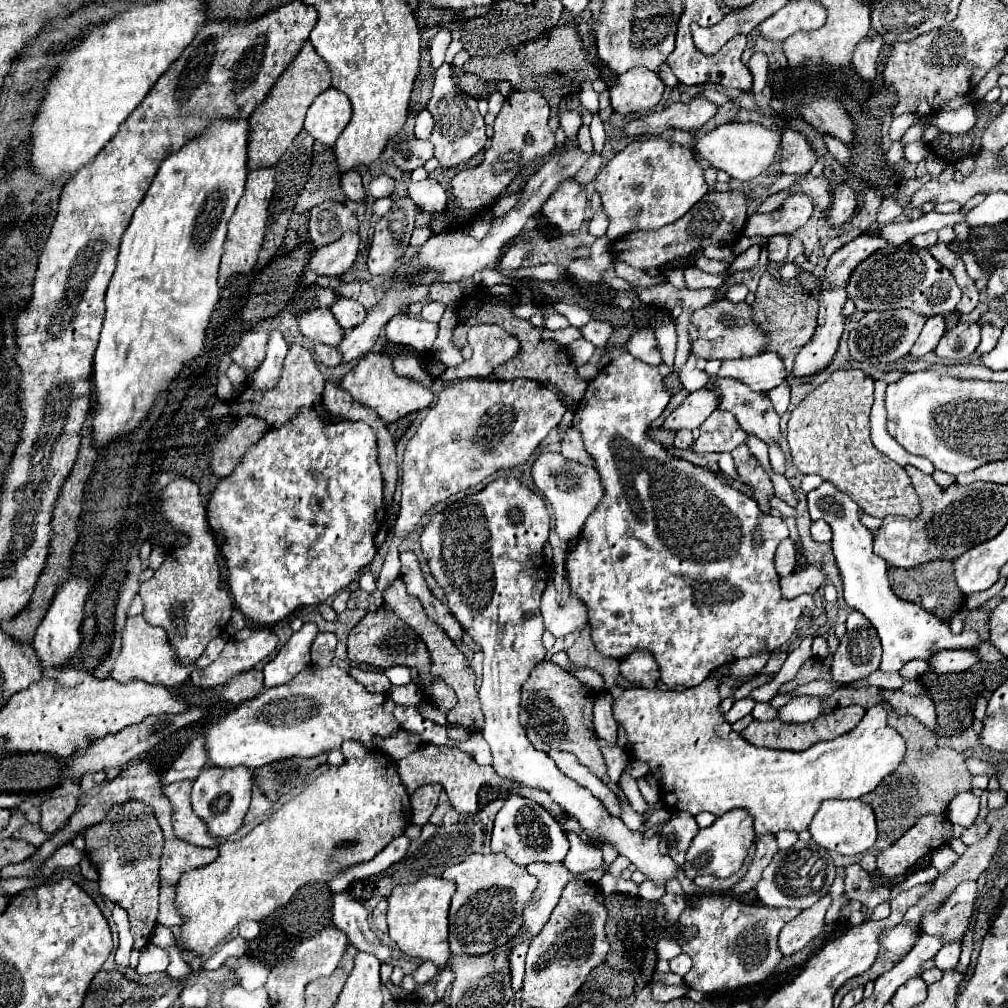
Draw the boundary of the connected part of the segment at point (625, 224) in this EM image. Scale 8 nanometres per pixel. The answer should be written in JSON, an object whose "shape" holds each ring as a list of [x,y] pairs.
{"shape":[[[647,139],[633,141],[619,151],[597,175],[595,189],[609,215],[607,237],[615,241],[631,231],[651,231],[677,221],[709,191],[709,185],[689,147],[663,139]]]}

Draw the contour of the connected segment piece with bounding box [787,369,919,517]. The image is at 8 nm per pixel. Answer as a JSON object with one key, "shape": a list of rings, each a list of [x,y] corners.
{"shape":[[[833,371],[831,377],[811,391],[789,417],[787,443],[793,465],[803,475],[821,475],[873,517],[917,517],[919,499],[905,469],[875,449],[871,443],[871,405],[873,379],[865,371]]]}

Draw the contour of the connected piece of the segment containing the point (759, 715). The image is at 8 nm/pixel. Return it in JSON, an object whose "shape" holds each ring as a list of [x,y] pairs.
{"shape":[[[757,703],[755,709],[751,711],[753,719],[759,719],[759,721],[769,721],[769,719],[775,719],[777,717],[777,709],[773,709],[769,703]]]}

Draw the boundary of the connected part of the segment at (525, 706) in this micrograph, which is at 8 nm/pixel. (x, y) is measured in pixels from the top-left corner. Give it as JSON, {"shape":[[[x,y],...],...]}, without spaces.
{"shape":[[[545,659],[531,671],[525,687],[521,689],[521,725],[525,727],[529,741],[537,751],[569,751],[593,775],[605,779],[607,767],[595,735],[593,701],[595,697],[581,685],[575,675]]]}

